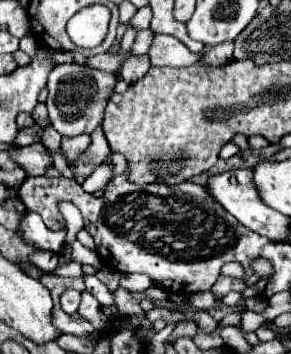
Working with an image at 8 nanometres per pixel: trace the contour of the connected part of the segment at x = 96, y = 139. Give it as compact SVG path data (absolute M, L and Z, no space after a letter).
M98 126L92 134L90 134L90 138L92 138L92 144L90 144L90 148L78 158L78 162L76 162L76 176L80 174L80 176L84 176L84 178L88 178L98 166L102 166L102 164L110 164L112 166L112 160L110 160L110 154L112 154L112 150L110 150L110 146L108 146L108 140L104 138L104 132L102 132L102 128Z

